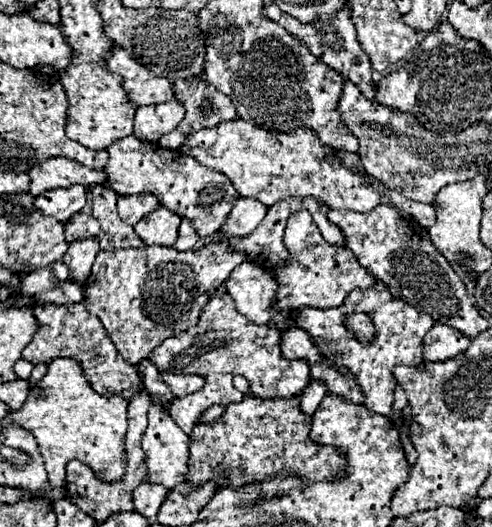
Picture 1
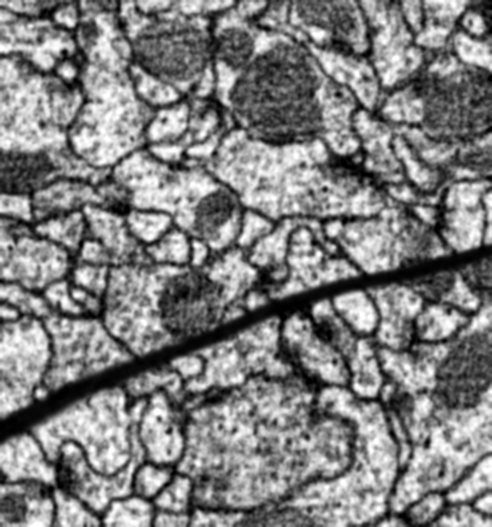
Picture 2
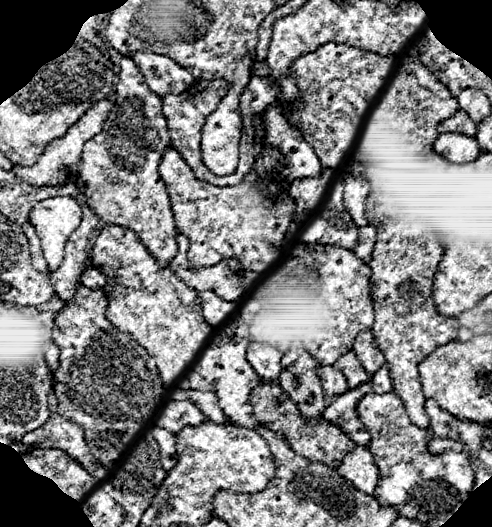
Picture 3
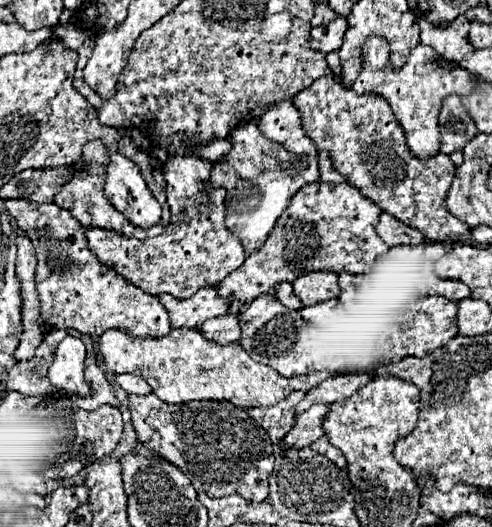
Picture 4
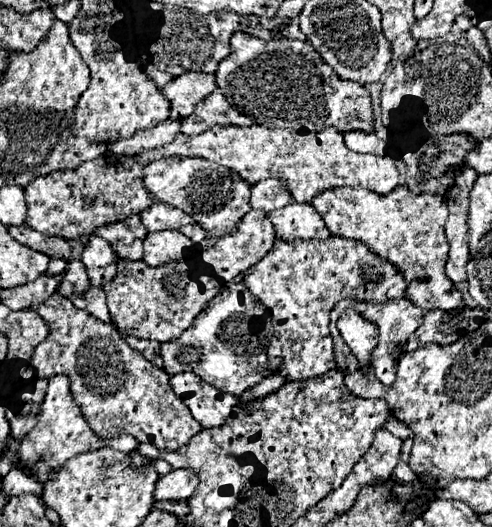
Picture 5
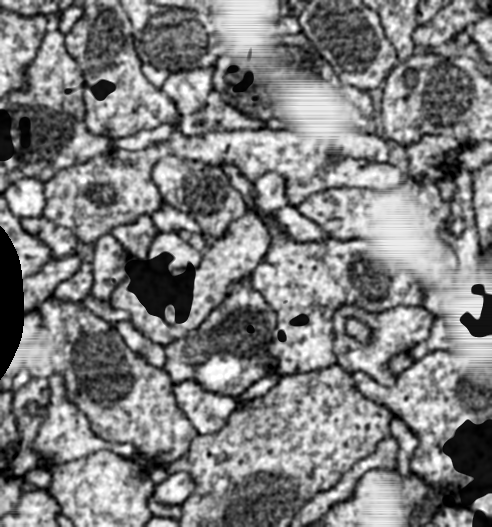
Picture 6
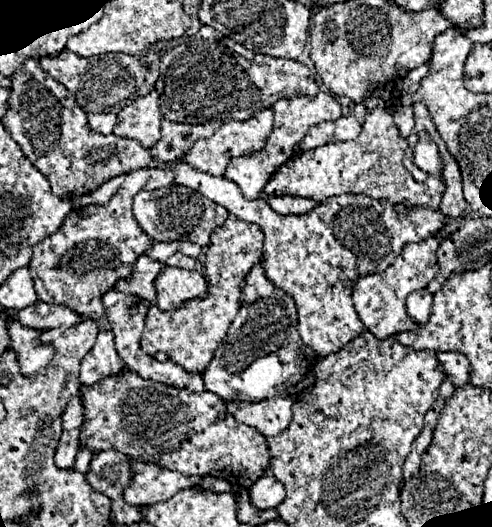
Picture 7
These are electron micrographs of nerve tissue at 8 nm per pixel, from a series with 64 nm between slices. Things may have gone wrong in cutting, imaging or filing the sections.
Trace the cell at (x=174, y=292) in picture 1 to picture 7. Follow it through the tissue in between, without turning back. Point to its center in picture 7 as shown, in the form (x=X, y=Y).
(x=190, y=335)

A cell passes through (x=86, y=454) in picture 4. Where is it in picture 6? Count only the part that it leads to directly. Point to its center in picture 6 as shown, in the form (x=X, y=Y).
(x=430, y=94)

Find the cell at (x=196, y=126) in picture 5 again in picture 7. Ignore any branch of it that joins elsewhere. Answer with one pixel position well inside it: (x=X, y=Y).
(x=178, y=138)

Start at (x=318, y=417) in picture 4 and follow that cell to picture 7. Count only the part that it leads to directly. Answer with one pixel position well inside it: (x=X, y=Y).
(x=140, y=120)

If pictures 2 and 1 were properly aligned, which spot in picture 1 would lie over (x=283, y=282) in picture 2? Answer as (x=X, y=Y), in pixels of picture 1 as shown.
(x=277, y=264)

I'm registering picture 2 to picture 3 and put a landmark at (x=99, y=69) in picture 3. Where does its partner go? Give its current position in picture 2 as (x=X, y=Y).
(x=485, y=279)

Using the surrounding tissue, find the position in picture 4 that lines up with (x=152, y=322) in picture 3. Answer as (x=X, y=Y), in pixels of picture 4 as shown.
(x=199, y=375)

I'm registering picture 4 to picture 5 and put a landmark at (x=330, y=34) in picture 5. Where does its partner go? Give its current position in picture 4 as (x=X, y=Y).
(x=178, y=500)

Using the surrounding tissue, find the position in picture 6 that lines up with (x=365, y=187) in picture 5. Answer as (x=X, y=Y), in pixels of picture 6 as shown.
(x=360, y=190)

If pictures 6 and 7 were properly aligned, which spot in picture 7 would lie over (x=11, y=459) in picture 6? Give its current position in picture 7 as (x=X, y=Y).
(x=105, y=525)

